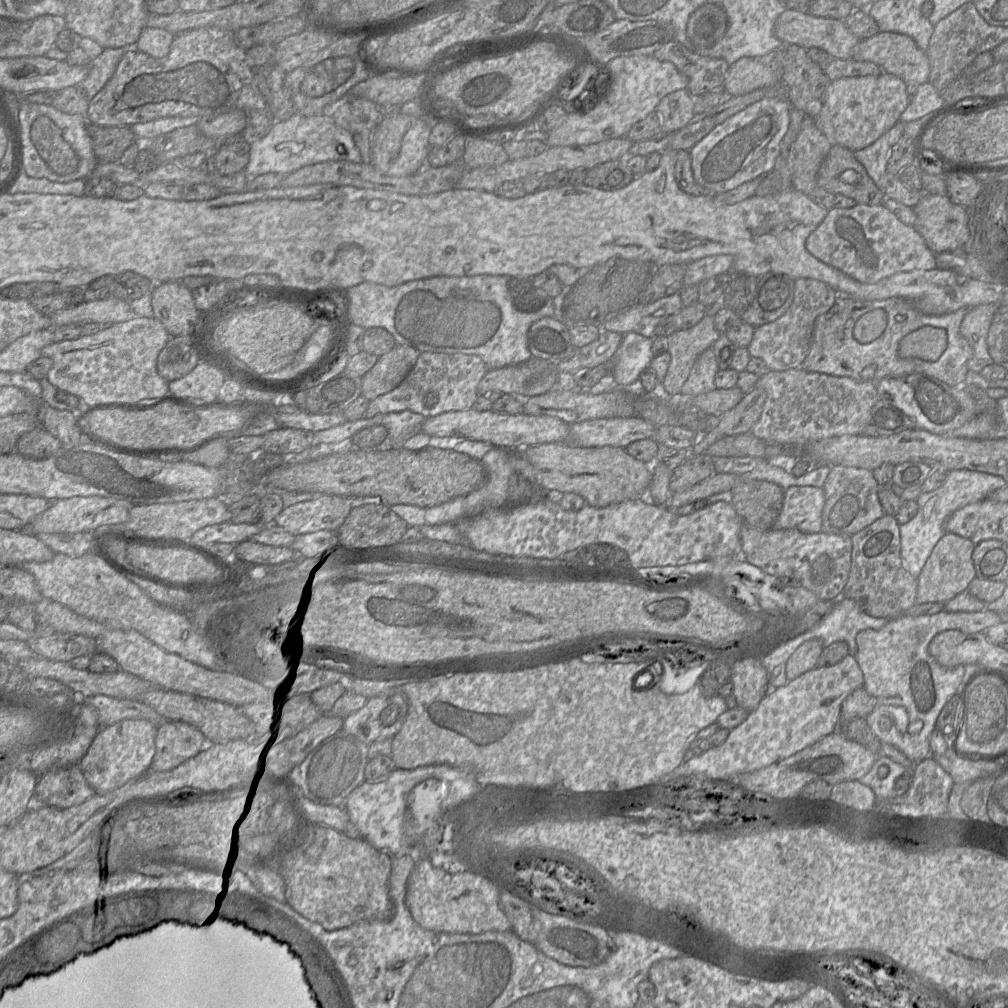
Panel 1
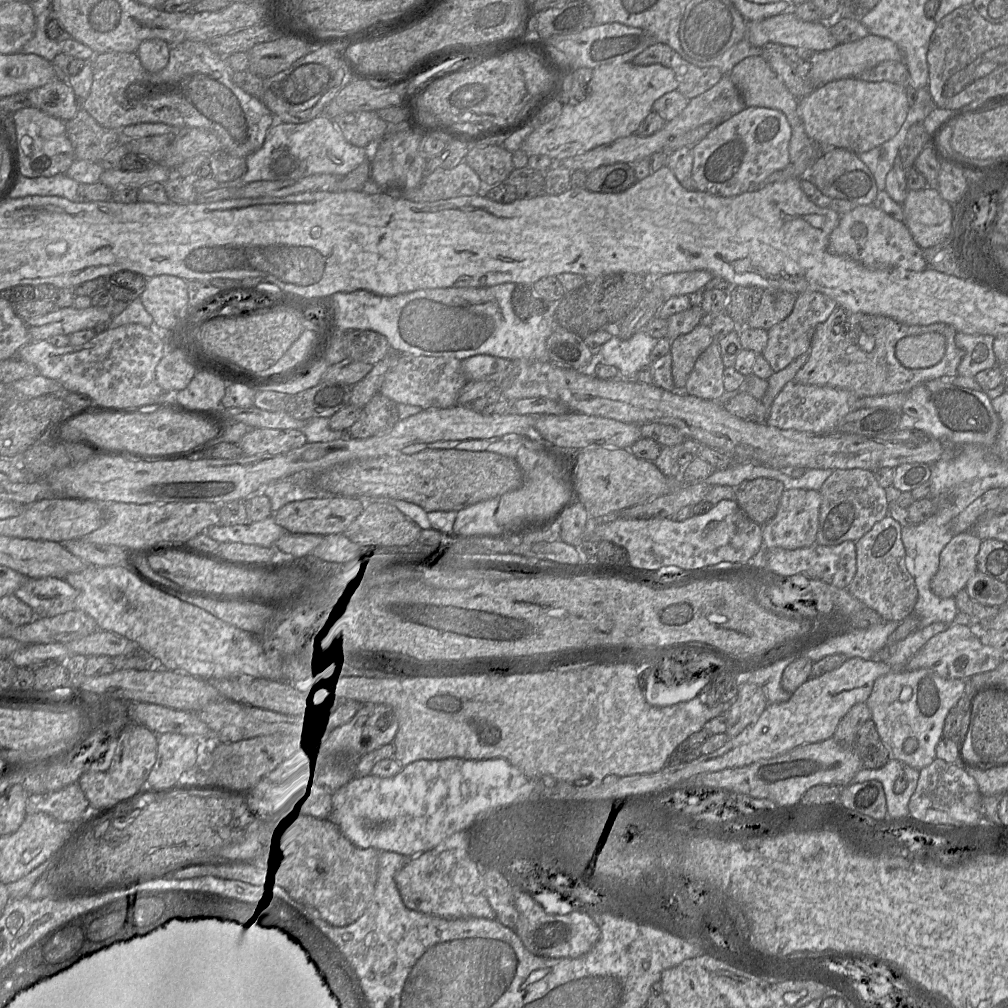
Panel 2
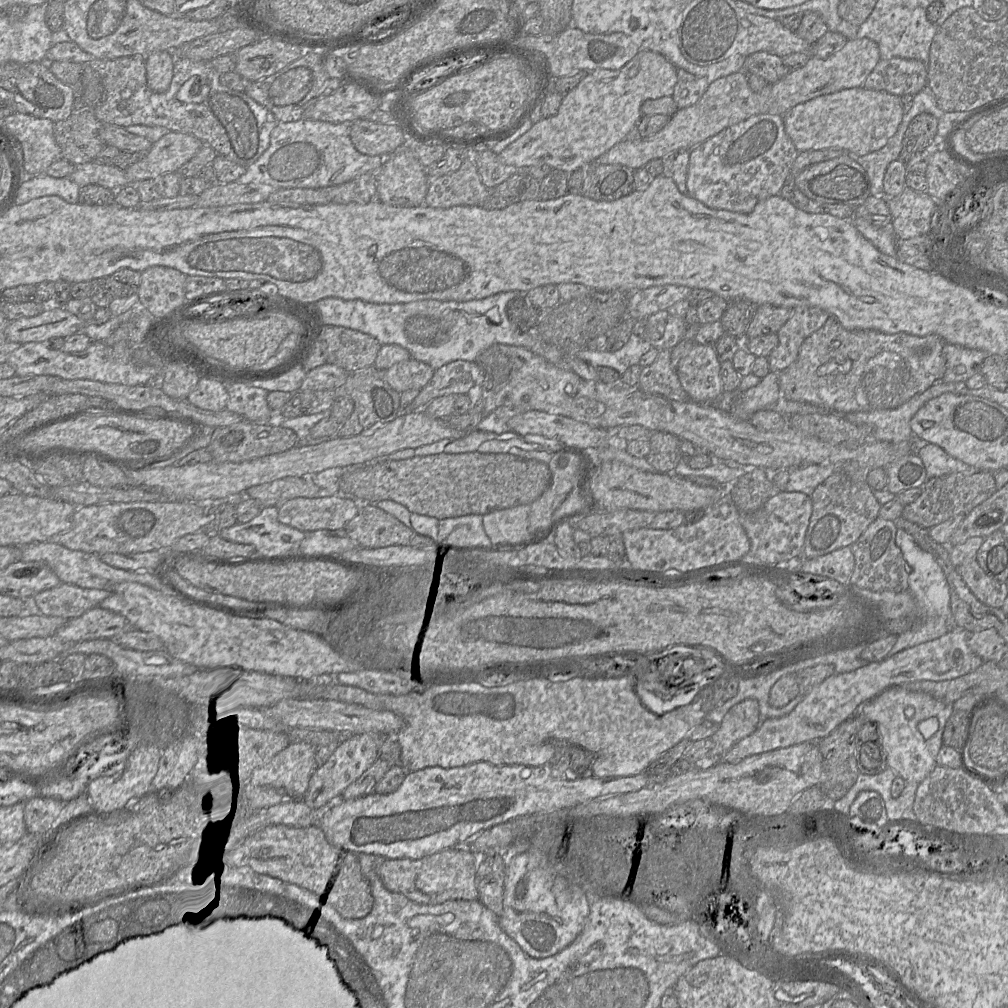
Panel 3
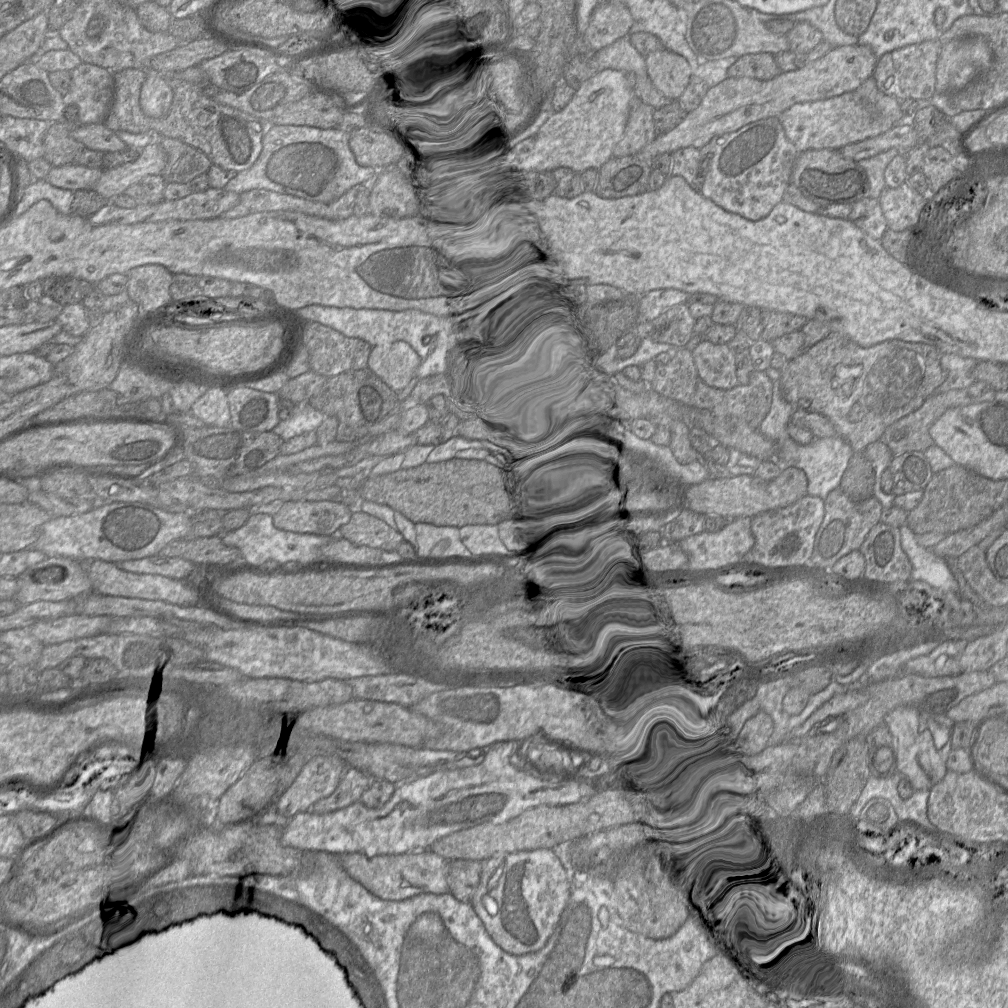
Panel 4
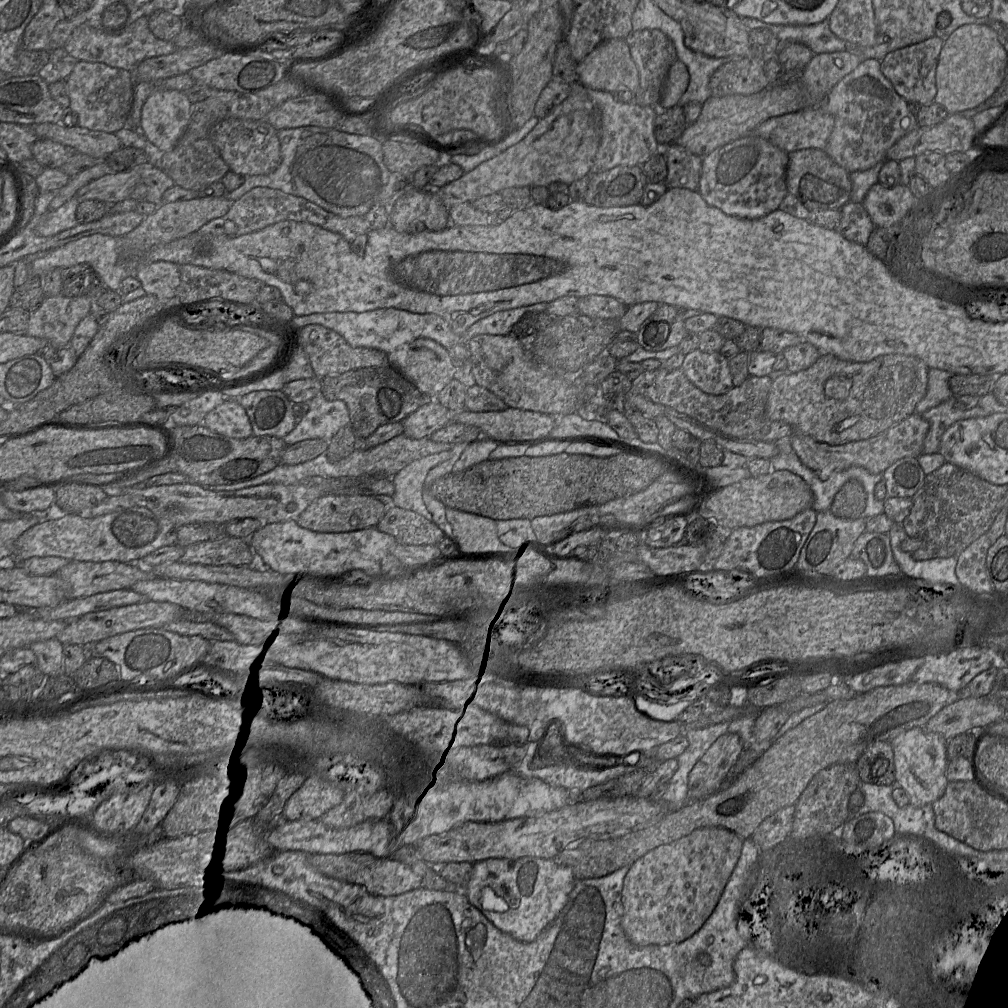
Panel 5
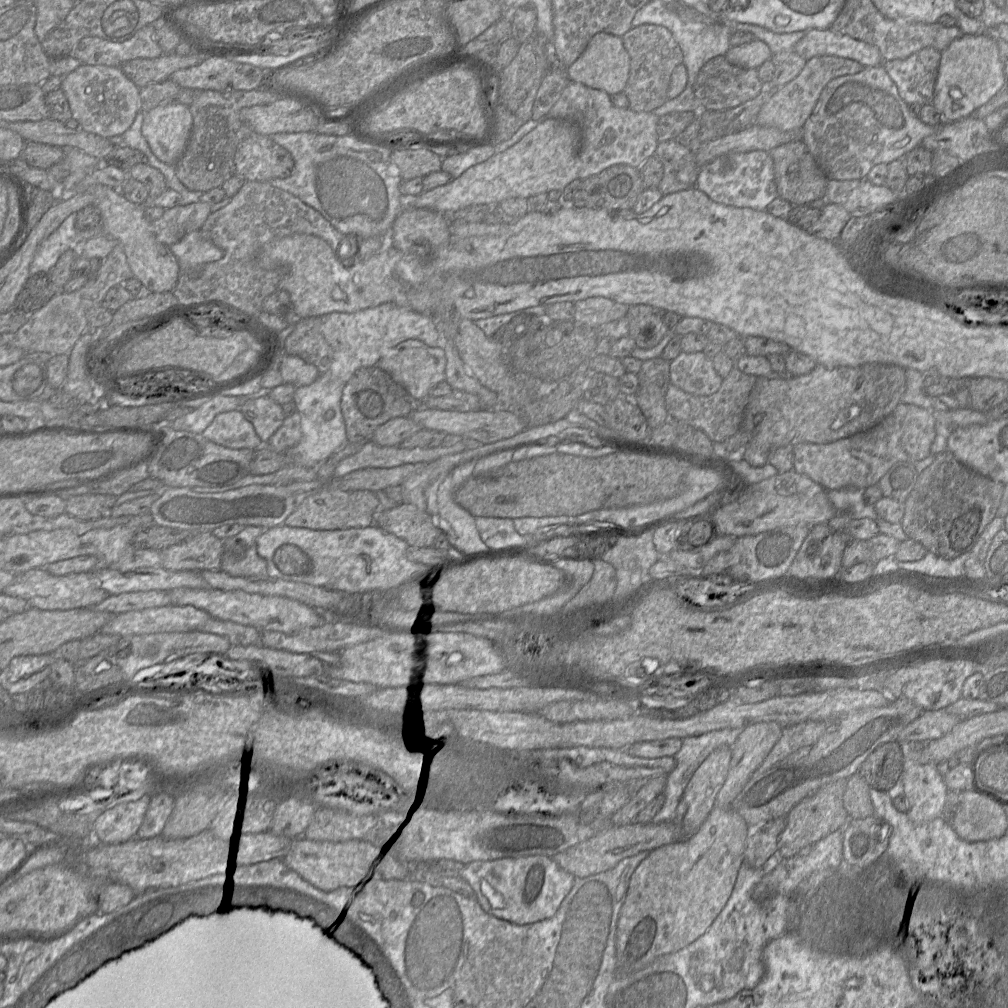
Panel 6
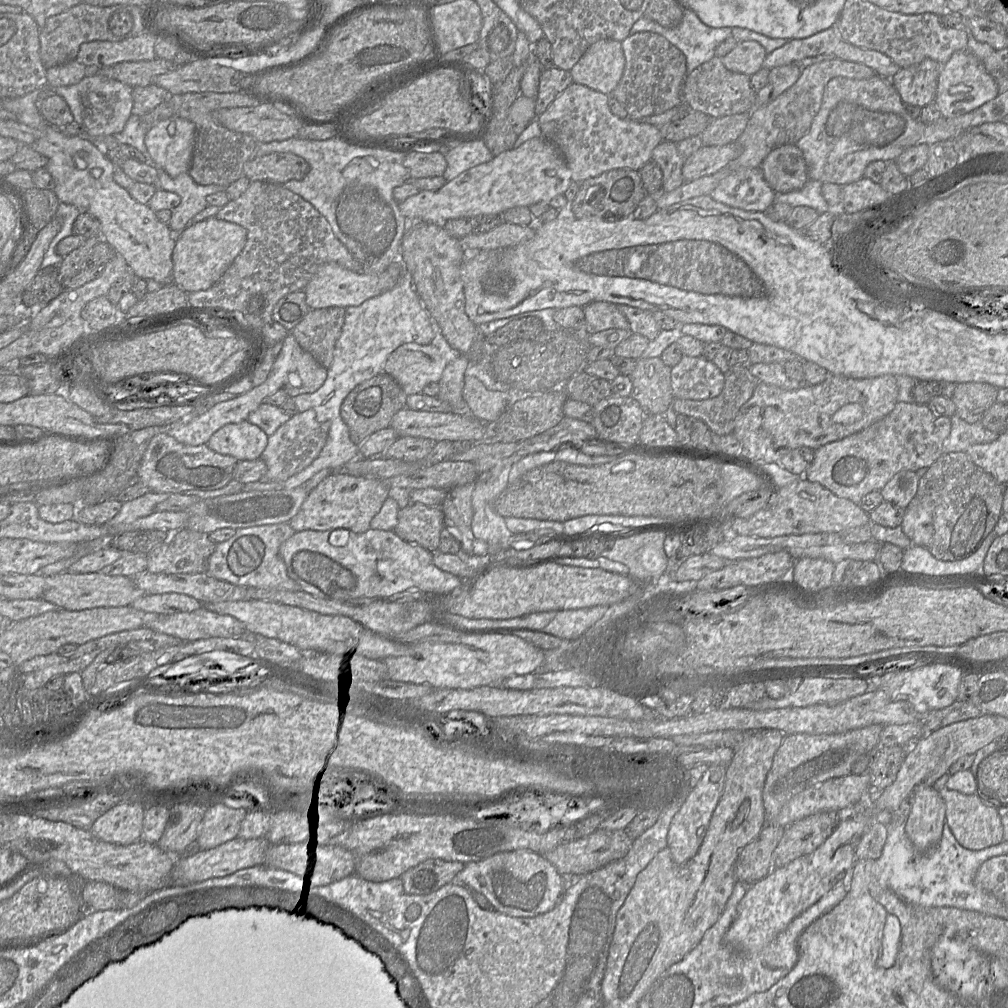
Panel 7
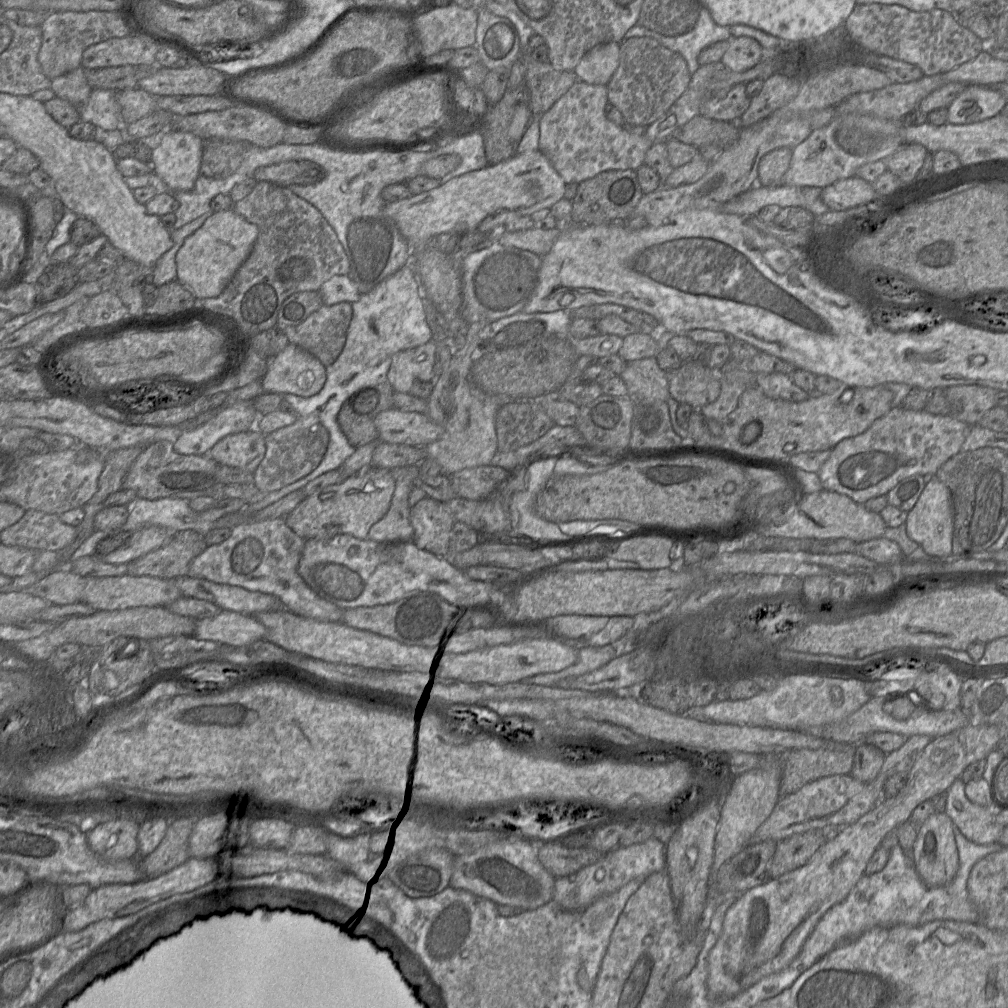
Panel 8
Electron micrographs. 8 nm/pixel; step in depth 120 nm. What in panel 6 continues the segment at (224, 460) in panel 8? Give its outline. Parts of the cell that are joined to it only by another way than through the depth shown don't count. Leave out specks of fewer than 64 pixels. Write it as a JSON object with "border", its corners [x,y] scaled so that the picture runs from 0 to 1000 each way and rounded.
{"border":[[[238,406],[214,412],[200,432],[210,438],[231,445],[255,446],[261,441],[251,421]]]}

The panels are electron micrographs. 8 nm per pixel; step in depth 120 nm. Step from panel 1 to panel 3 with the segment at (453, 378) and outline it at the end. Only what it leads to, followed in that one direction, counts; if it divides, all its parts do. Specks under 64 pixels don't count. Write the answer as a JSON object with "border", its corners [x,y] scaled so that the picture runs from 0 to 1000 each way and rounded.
{"border":[[[407,355],[377,368],[385,381],[399,390],[407,386],[419,386],[429,376],[432,366],[422,359]]]}

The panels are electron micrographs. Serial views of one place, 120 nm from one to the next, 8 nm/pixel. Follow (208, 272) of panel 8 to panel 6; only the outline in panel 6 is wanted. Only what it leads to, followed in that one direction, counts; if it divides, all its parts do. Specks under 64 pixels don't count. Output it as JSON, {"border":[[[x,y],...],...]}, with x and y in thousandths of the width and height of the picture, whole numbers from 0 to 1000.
{"border":[[[198,228],[188,230],[169,247],[177,258],[180,270],[187,274],[195,274],[202,263],[222,253],[221,248],[203,236]]]}

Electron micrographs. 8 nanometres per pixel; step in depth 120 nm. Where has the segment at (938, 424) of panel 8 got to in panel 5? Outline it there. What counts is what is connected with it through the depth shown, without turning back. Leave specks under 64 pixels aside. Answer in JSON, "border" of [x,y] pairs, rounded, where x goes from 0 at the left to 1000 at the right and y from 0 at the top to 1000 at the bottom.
{"border":[[[906,410],[878,428],[857,437],[824,442],[789,428],[784,433],[783,438],[789,450],[800,463],[811,469],[814,476],[820,476],[826,469],[845,462],[856,463],[866,470],[875,470],[894,454],[911,453],[916,449],[916,439],[921,427],[922,420],[913,411]]]}

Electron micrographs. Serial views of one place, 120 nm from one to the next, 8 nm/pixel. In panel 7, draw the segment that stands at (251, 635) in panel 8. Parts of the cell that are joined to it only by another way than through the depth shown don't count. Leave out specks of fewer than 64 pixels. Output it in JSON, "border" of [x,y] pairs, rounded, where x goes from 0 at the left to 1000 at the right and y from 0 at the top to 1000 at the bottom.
{"border":[[[202,601],[189,606],[173,609],[146,608],[144,621],[153,626],[191,636],[210,632],[233,633],[244,631],[244,623],[236,614],[217,609]]]}

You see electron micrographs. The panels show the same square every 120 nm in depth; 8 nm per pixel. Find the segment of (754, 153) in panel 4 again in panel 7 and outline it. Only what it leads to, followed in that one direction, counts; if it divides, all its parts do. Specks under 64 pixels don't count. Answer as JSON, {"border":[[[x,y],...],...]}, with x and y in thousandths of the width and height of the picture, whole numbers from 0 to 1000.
{"border":[[[737,167],[718,177],[704,191],[711,200],[721,204],[746,210],[758,210],[769,197],[769,190],[758,178],[755,167]]]}

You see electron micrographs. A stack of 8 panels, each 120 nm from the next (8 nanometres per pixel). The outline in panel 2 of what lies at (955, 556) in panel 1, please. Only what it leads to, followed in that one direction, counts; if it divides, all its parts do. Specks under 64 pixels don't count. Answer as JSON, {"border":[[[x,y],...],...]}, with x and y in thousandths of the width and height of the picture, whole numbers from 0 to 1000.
{"border":[[[963,526],[946,531],[933,549],[932,563],[923,577],[925,587],[933,593],[947,592],[957,583],[962,572],[969,566],[968,552],[974,536]]]}

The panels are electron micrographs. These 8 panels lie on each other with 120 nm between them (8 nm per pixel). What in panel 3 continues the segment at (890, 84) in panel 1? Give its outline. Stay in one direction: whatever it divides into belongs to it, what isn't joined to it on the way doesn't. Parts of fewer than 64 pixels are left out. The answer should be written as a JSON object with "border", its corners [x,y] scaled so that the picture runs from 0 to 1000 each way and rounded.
{"border":[[[857,85],[809,96],[777,114],[779,130],[792,151],[833,147],[854,155],[875,147],[890,130],[897,114],[894,96]]]}

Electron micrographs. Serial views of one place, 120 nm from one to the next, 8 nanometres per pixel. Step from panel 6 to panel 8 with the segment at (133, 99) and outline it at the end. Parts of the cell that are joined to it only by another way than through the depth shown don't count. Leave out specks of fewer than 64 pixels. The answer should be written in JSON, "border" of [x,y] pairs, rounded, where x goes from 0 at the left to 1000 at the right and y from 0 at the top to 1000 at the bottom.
{"border":[[[92,88],[86,102],[78,107],[80,120],[89,121],[106,130],[118,128],[121,120],[116,91],[118,90]]]}

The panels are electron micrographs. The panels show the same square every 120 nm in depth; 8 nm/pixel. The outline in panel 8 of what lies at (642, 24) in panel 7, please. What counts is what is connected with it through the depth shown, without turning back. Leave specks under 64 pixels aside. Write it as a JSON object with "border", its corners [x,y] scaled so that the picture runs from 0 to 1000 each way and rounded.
{"border":[[[696,7],[688,28],[680,34],[660,36],[632,24],[621,32],[618,41],[628,37],[647,38],[659,47],[675,54],[687,74],[694,65],[691,60],[694,51],[704,44],[723,40],[725,34],[724,27],[711,25],[703,11]]]}

